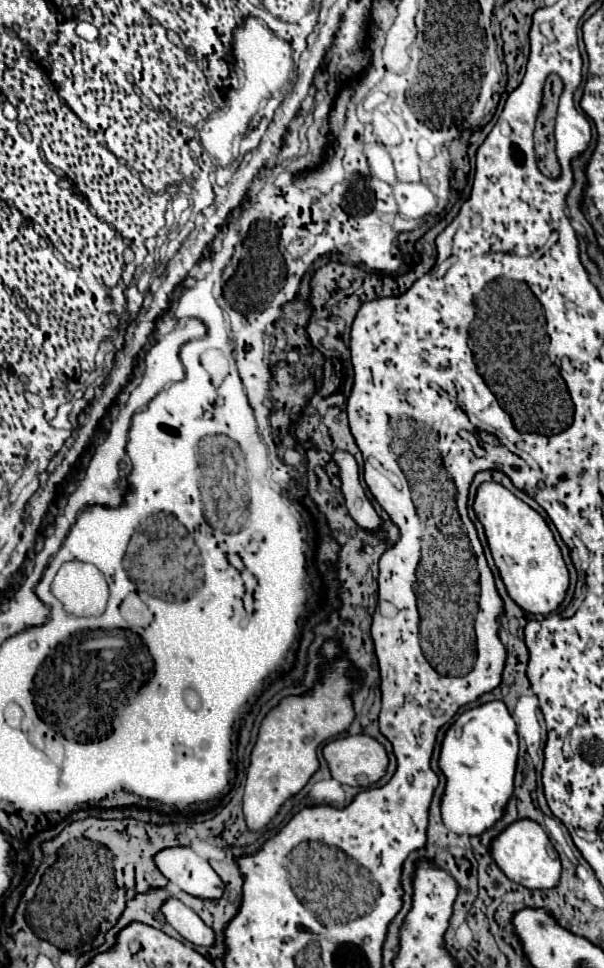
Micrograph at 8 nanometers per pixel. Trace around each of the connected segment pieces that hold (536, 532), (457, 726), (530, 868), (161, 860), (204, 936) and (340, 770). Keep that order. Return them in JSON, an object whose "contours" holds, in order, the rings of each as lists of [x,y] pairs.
{"contours":[[[[495,481],[481,483],[477,487],[473,511],[485,527],[491,555],[509,597],[523,611],[533,615],[549,615],[551,611],[555,611],[561,605],[569,587],[569,571],[545,519]]],[[[503,701],[467,709],[445,731],[439,753],[439,769],[445,775],[441,817],[453,833],[481,835],[503,815],[503,809],[513,795],[517,751],[517,725]]],[[[519,819],[505,827],[491,843],[489,853],[495,859],[497,867],[515,883],[521,883],[527,889],[549,889],[555,887],[561,873],[561,861],[557,851],[553,849],[547,833],[539,823],[531,819]]],[[[189,847],[161,849],[155,853],[155,865],[173,885],[189,895],[207,899],[219,899],[223,895],[223,881],[219,875]]],[[[169,897],[163,905],[161,905],[161,913],[165,917],[165,921],[187,941],[195,943],[195,945],[211,945],[215,941],[213,931],[199,919],[199,915],[195,915],[187,905],[183,905],[179,899]]],[[[347,735],[333,739],[323,747],[323,757],[331,771],[331,777],[337,779],[339,783],[347,783],[353,787],[367,787],[379,781],[387,769],[387,753],[383,745],[369,735]]]]}

